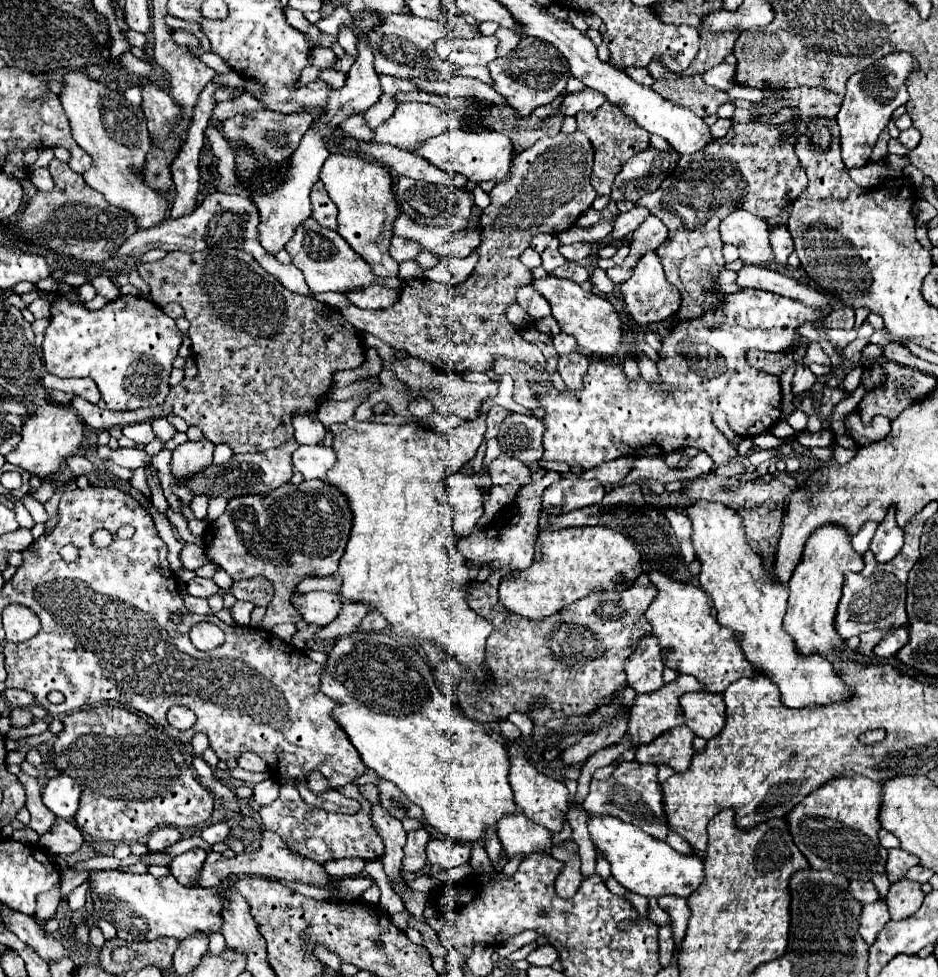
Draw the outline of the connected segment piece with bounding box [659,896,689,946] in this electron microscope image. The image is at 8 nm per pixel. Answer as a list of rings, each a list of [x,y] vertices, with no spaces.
[[[659,898],[659,906],[669,914],[671,918],[671,928],[673,928],[673,942],[675,946],[681,944],[685,930],[687,930],[687,920],[689,920],[689,908],[685,898]]]

